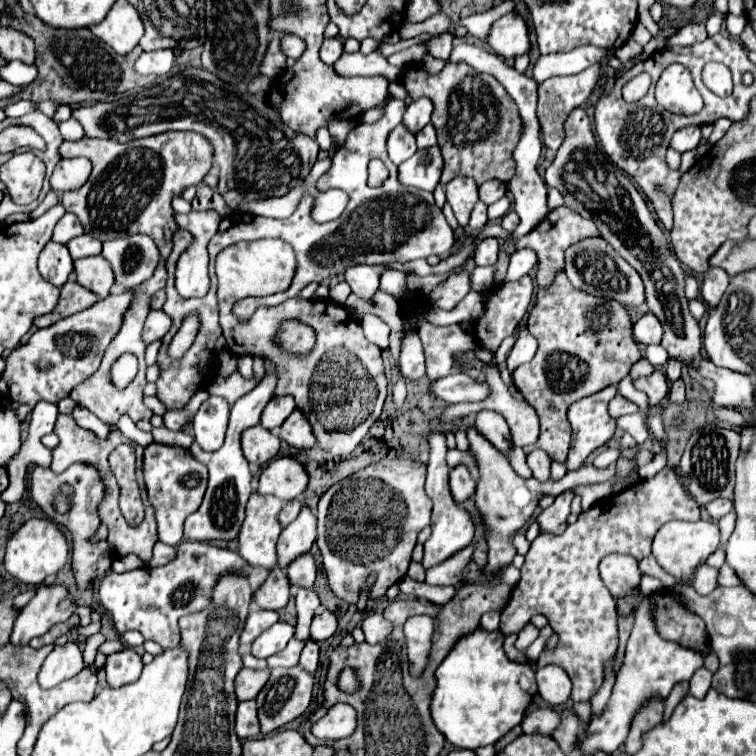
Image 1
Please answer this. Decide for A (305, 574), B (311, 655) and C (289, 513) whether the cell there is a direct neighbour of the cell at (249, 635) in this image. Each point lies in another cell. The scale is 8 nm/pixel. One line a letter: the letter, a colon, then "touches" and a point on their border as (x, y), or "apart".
A: apart
B: apart
C: apart

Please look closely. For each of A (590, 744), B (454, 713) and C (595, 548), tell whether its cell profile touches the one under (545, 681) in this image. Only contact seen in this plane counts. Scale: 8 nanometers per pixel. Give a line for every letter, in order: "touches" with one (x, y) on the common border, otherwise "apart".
A: apart
B: touches (536, 681)
C: touches (564, 671)

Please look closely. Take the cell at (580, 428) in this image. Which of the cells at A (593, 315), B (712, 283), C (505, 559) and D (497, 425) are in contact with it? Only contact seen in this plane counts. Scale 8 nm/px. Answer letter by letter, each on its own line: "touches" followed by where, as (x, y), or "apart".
A: touches (568, 418)
B: apart
C: touches (578, 468)
D: apart

